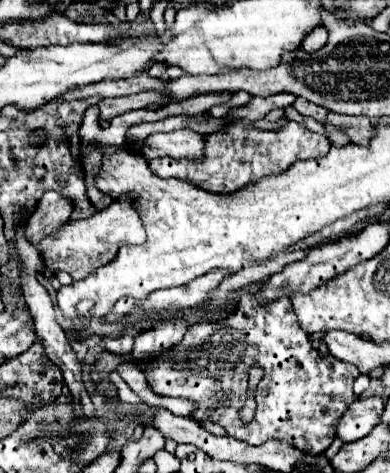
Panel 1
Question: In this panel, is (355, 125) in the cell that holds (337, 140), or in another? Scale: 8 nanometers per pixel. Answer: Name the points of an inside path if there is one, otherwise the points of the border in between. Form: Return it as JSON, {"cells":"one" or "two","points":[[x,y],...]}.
{"cells":"two","points":[[326,123],[333,124],[334,126],[341,128],[350,137],[351,141]]}

